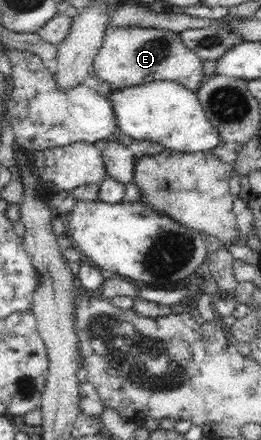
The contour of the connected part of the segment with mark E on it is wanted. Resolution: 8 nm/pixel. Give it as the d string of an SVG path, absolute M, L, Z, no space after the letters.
M108 25L92 71L96 73L97 78L116 89L152 81L166 81L177 82L188 90L197 91L204 81L202 64L200 57L182 43L178 32L159 28Z

